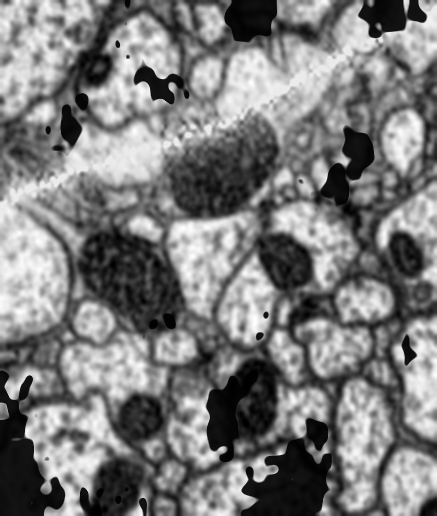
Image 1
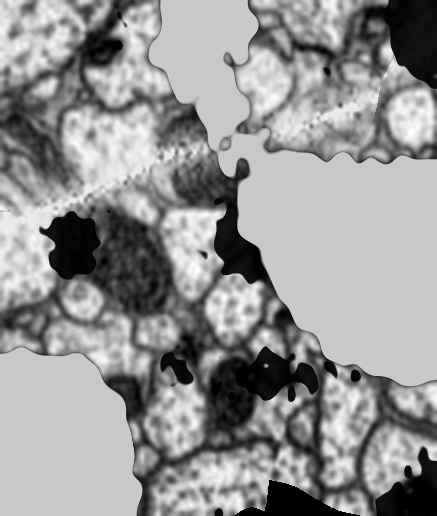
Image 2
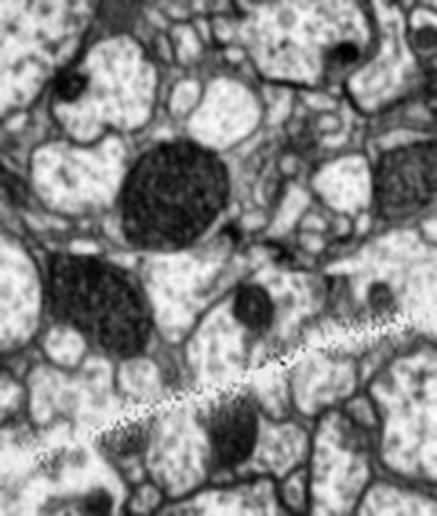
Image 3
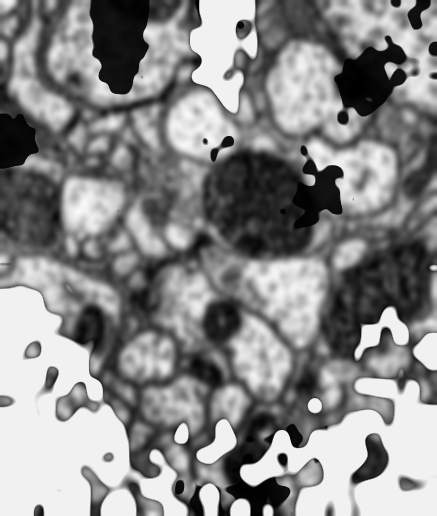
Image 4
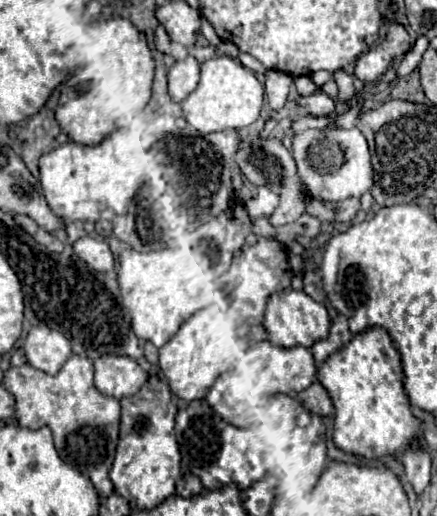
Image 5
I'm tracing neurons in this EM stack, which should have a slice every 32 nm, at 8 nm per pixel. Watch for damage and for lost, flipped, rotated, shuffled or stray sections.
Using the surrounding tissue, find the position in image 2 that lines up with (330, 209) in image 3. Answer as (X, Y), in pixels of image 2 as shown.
(393, 140)

